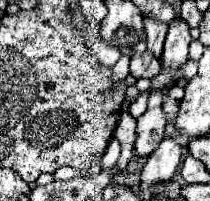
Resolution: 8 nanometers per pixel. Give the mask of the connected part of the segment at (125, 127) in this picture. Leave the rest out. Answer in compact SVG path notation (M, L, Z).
M121 113L121 119L119 119L119 125L115 129L115 137L119 139L121 143L121 157L117 161L117 173L123 173L129 165L129 161L133 159L133 145L135 145L135 127L137 127L137 119L133 119L129 113Z

